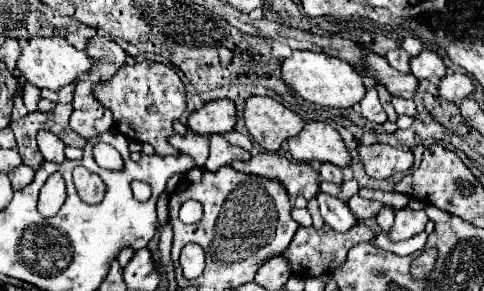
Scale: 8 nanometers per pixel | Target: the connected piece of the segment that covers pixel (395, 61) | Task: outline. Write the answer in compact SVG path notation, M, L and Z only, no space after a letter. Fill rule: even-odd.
M393 49L393 51L389 51L389 53L385 55L385 59L389 61L389 65L391 65L393 69L397 69L397 71L401 71L401 73L409 73L409 59L411 59L411 55L409 55L407 51L403 51L403 49Z

